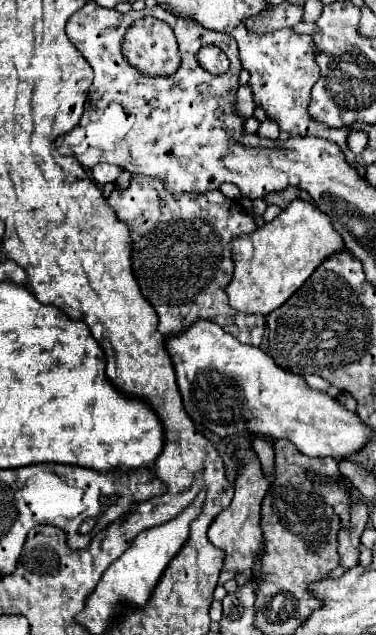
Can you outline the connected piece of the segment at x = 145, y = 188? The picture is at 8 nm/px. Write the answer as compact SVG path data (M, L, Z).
M132 176L128 188L114 188L114 192L106 200L110 208L116 212L118 220L124 222L130 230L132 238L132 270L136 282L140 286L142 296L152 304L160 322L158 330L162 334L178 334L192 322L204 318L222 326L224 332L238 338L242 344L260 346L264 336L264 316L260 314L242 314L230 308L226 298L226 286L232 278L232 256L230 256L230 240L242 234L250 234L256 228L254 218L244 212L238 200L224 196L220 190L212 190L206 194L198 192L180 192L172 194L164 188L162 180L150 176Z

